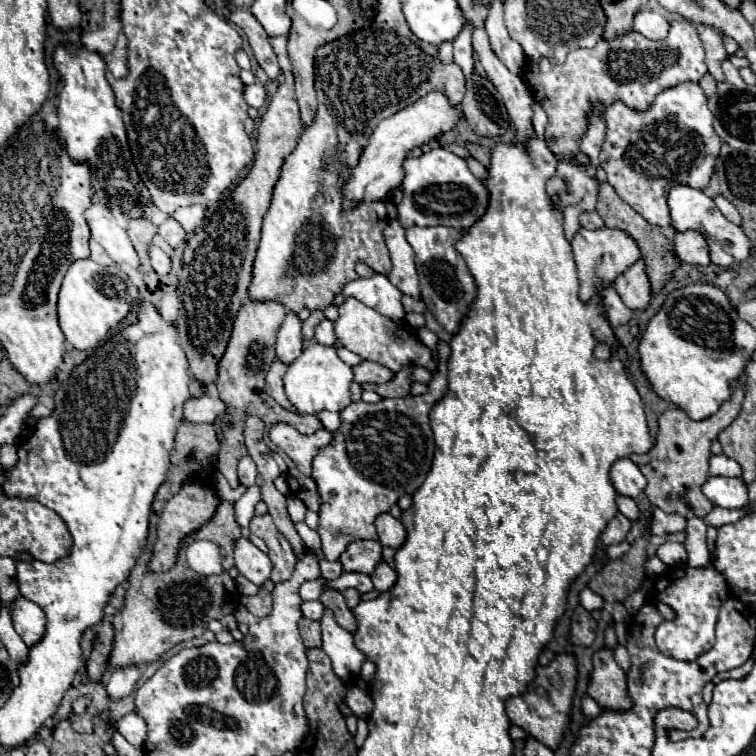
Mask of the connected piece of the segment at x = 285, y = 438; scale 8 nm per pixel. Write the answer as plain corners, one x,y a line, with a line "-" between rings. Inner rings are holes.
277,422
269,430
269,436
273,444
283,450
293,460
295,466
307,476
311,476
315,454
323,446
327,446
333,438
333,434
327,430
317,430
317,434
305,436
305,434
299,434
297,430
293,430
293,426
289,426
285,422

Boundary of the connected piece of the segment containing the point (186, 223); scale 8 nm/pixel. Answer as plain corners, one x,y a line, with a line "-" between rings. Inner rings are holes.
187,206
187,208
177,208
171,216
183,226
185,232
191,234
201,228
201,224
205,220
205,210
201,206

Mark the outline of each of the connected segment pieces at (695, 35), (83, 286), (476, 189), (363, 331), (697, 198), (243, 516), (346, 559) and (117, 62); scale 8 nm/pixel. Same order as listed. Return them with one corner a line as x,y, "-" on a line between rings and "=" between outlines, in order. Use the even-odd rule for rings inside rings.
681,18
681,20
671,22
669,36
665,40
659,40
659,42
649,40
649,38
645,38
645,36
641,36
637,32
629,32
627,36
615,38
611,42
599,40
595,48
573,50
573,52
567,54
565,64
553,66
547,58
541,58
539,64
527,62
525,68
523,68
523,80
533,88
533,98
543,104
543,108
545,108
545,112
549,116
547,134
545,134
547,148
553,154
563,154
563,156
567,154
567,156
575,156
581,162
589,162
585,156
579,154
577,140
583,136
583,132
587,128
585,114
587,114
587,110
591,106
595,106
597,102
601,102
603,108
599,112
603,114
605,108
619,98
619,100
623,100
631,108
645,110
663,88
675,86
675,84
681,84
681,82
687,82
687,80
699,82
703,78
703,74
707,72
707,66
705,66
703,58
705,58
705,50
703,50
703,42
699,38
699,32
697,32
697,24
691,22
691,20
=
77,260
69,266
61,290
59,290
59,326
65,338
77,350
91,350
103,340
113,326
117,326
129,312
131,304
137,302
139,292
135,284
115,266
101,266
93,260
=
433,148
419,158
405,158
405,178
401,182
403,200
397,206
399,222
409,226
449,226
469,228
487,210
487,190
479,178
475,178
465,160
443,148
=
345,298
345,302
339,306
339,318
333,322
333,326
341,346
359,354
365,360
373,360
389,370
401,370
409,364
435,370
433,352
411,332
405,322
393,322
391,318
385,318
383,314
361,304
355,298
=
675,186
669,196
667,196
667,206
669,206
669,218
671,218
671,226
677,232
685,232
685,230
693,230
697,234
701,234
707,242
709,242
709,256
713,264
719,266
733,266
743,262
745,258
749,258
751,254
751,242
745,236
745,232
741,230
741,226
729,222
713,204
713,200
709,196
705,196
701,190
695,190
691,186
=
257,484
249,486
247,492
233,504
235,508
235,522
239,526
249,526
249,520
253,516
253,510
255,510
255,504
261,500
261,488
=
377,540
351,542
339,558
343,572
361,572
361,574
371,574
379,560
381,560
381,544
=
121,32
117,38
117,44
113,48
113,52
109,52
105,56
107,68
115,78
125,78
125,74
129,74
129,66
127,66
127,38

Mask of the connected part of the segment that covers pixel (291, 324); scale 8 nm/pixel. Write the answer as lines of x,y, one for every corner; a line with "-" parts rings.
287,312
279,334
277,334
277,358
285,364
291,364
303,352
303,334
301,334
301,320
297,314

